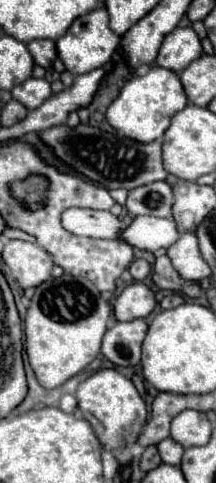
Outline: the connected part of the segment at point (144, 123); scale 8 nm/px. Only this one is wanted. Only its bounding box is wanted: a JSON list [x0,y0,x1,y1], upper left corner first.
[105,65,187,143]

